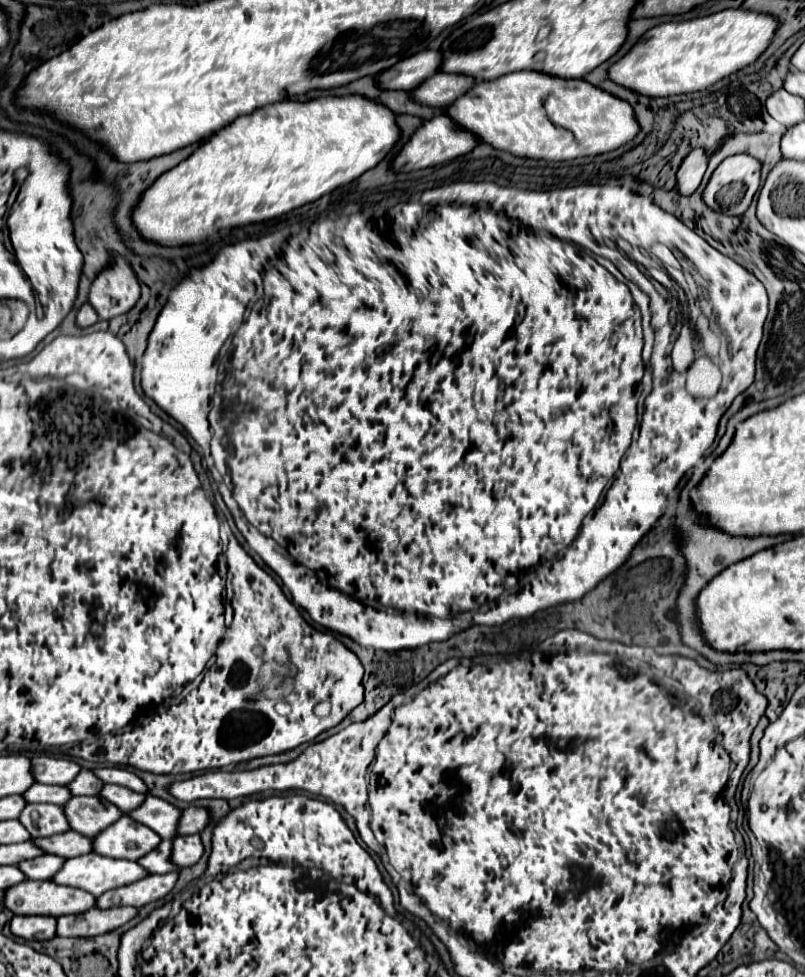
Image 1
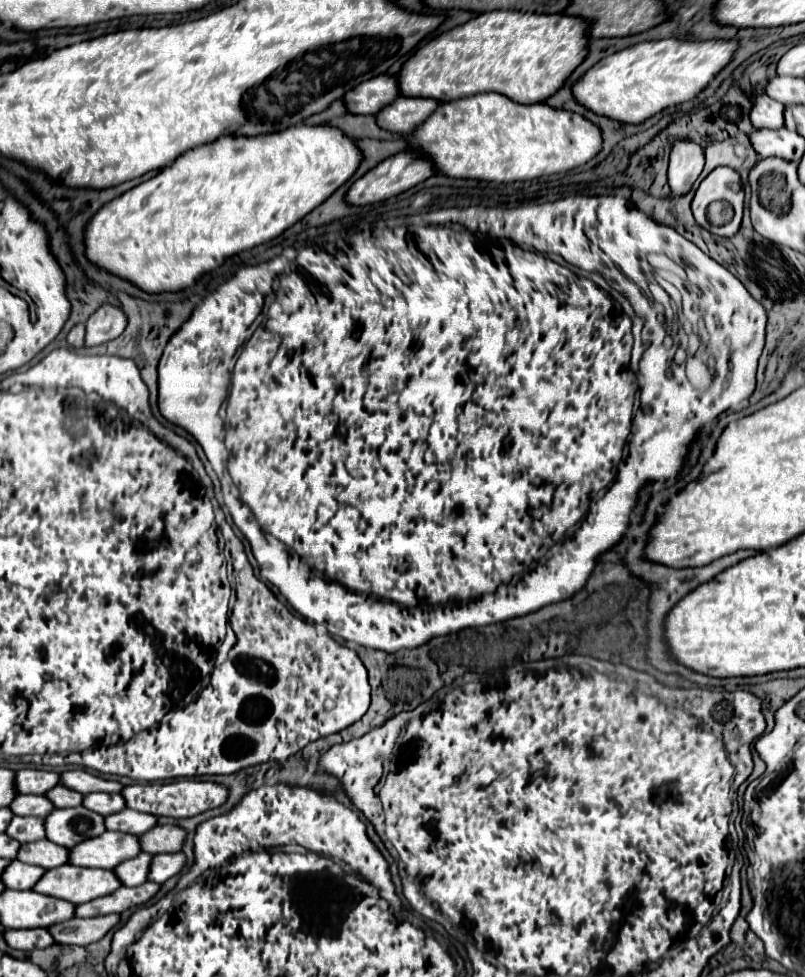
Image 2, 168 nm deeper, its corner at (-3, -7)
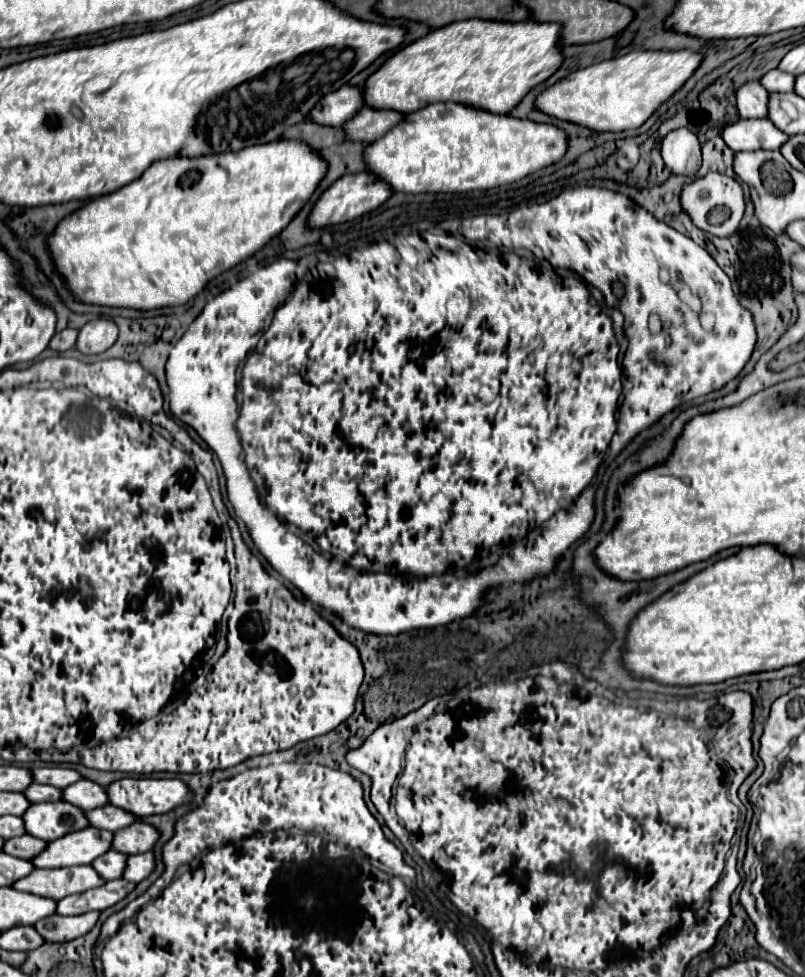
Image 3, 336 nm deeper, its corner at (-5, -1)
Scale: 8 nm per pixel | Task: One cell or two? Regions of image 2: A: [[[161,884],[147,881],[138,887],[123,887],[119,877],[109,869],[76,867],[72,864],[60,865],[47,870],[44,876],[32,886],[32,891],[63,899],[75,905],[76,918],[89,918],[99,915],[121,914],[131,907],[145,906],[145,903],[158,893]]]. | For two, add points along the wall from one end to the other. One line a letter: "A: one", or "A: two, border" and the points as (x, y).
A: two, border (122, 885), (113, 892), (75, 906)

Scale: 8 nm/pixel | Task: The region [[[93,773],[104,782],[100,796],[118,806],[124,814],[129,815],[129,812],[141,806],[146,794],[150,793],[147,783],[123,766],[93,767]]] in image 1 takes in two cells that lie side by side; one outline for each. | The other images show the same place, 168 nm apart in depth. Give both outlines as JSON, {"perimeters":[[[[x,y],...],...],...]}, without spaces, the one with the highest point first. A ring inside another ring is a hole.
{"perimeters":[[[[125,767],[94,768],[93,773],[104,782],[104,784],[117,784],[130,788],[134,792],[143,794],[150,793],[150,788],[137,774],[130,772]]],[[[104,784],[100,796],[103,797],[105,801],[112,802],[115,806],[118,806],[124,814],[136,810],[141,803],[145,802],[146,795],[139,792],[134,792],[130,788],[125,786],[119,786],[117,784]]]]}

